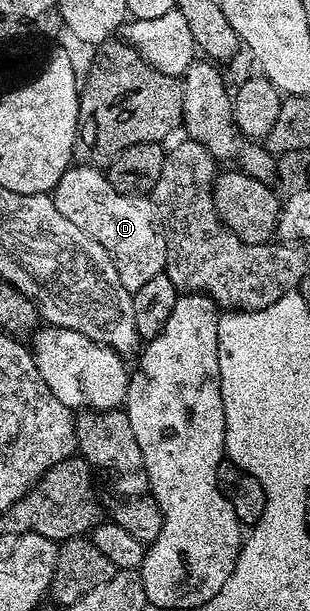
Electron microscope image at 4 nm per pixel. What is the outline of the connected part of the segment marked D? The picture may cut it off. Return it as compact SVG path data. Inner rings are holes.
M72 165L61 176L55 185L53 197L57 204L57 212L69 220L69 224L77 224L81 232L90 238L96 238L105 248L111 261L111 267L117 272L117 280L121 280L131 295L142 288L153 276L164 273L167 268L167 249L165 236L159 228L159 219L155 217L155 205L150 197L129 196L117 192L109 184L106 173L98 166Z

